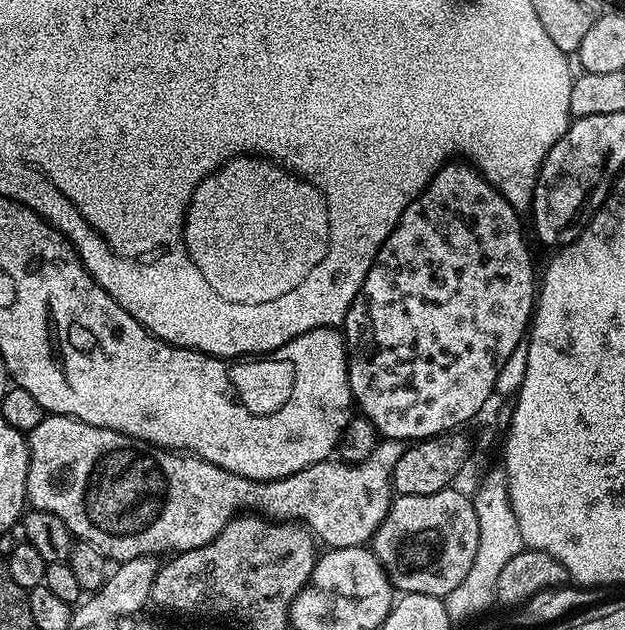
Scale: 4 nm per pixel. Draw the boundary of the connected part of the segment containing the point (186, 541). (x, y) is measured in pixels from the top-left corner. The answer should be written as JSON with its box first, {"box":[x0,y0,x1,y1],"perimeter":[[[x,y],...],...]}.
{"box":[27,413,407,563],"perimeter":[[[46,413],[42,423],[36,425],[34,430],[27,434],[27,437],[29,440],[29,467],[27,468],[28,505],[32,509],[51,512],[55,516],[59,516],[59,520],[63,520],[63,524],[67,524],[67,528],[72,532],[74,539],[95,544],[95,548],[99,548],[99,552],[103,552],[106,559],[112,560],[114,563],[135,560],[135,556],[147,556],[148,554],[161,556],[164,550],[180,552],[182,550],[190,550],[191,548],[199,548],[203,544],[215,540],[215,536],[219,536],[219,532],[223,532],[226,524],[232,518],[238,517],[242,512],[252,512],[270,520],[296,520],[298,523],[308,527],[322,543],[325,541],[324,545],[326,547],[334,550],[366,545],[373,535],[377,533],[379,524],[383,524],[383,520],[387,516],[391,501],[393,469],[395,468],[396,461],[403,456],[407,447],[406,443],[394,438],[387,438],[378,441],[377,447],[371,452],[371,456],[367,456],[367,460],[362,462],[326,460],[311,464],[307,468],[303,468],[286,478],[276,478],[270,482],[253,482],[249,478],[239,476],[235,472],[227,472],[227,468],[219,468],[215,464],[197,457],[195,454],[167,450],[164,446],[157,446],[153,442],[144,442],[138,438],[132,438],[102,426],[92,426],[86,422],[80,422],[78,418],[69,418],[66,414]]]}

